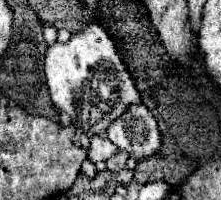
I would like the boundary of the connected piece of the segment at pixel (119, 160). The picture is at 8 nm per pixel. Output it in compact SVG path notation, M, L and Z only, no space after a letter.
M119 150L115 156L111 156L111 158L107 160L107 170L111 170L113 174L121 172L121 170L125 168L127 158L129 158L129 154L127 154L127 152L123 152L123 150Z

